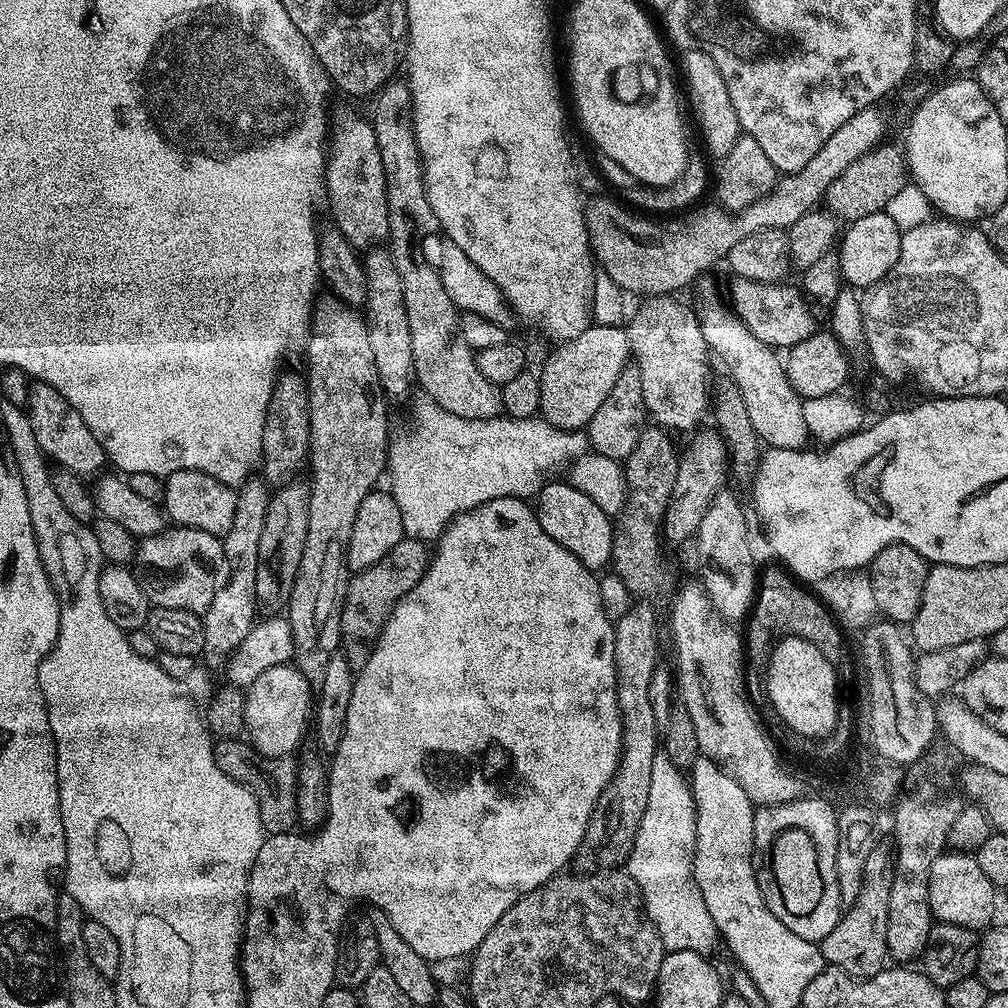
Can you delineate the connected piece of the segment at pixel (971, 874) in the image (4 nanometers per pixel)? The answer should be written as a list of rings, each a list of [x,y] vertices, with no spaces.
[[[945,850],[938,858],[934,858],[934,866],[930,866],[930,910],[933,917],[941,924],[966,926],[977,930],[987,929],[994,911],[994,896],[997,889],[982,874],[982,866],[978,866],[975,855],[955,850]]]

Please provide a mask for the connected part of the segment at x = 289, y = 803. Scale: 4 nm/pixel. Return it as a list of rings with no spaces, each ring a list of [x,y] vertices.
[[[243,739],[215,741],[212,753],[218,770],[234,782],[246,786],[258,802],[258,814],[262,818],[265,833],[283,834],[293,831],[298,824],[297,773],[298,764],[292,756],[264,756]]]

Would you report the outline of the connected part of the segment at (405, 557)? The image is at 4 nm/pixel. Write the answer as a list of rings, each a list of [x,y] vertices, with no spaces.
[[[407,538],[398,542],[386,558],[378,558],[374,566],[355,573],[349,579],[346,598],[342,606],[342,622],[340,623],[340,639],[343,651],[348,658],[348,664],[353,673],[366,666],[368,654],[372,651],[376,640],[382,634],[394,606],[426,574],[430,563],[430,548],[423,540],[409,540]]]

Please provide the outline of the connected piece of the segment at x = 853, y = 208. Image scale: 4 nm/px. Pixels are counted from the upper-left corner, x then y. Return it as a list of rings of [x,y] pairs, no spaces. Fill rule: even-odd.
[[[881,142],[872,151],[862,154],[858,162],[853,162],[834,178],[826,197],[826,204],[829,209],[841,221],[851,222],[858,218],[866,218],[866,214],[878,214],[887,209],[890,198],[898,195],[910,182],[908,171],[908,157],[905,149],[896,144]]]

